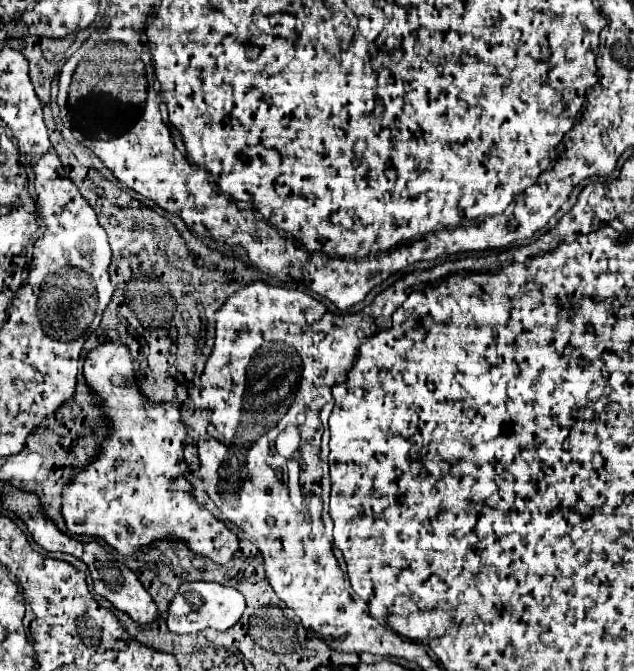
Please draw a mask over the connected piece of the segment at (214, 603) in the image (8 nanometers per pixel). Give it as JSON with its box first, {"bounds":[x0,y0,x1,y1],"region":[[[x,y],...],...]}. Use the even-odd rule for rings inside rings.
{"bounds":[166,580,244,634],"region":[[[202,580],[184,582],[178,588],[176,596],[172,598],[172,602],[166,610],[166,614],[168,614],[166,626],[174,634],[196,634],[206,628],[214,628],[214,630],[224,632],[240,620],[242,612],[244,612],[244,596],[236,588],[222,586],[216,582],[202,582]]]}

